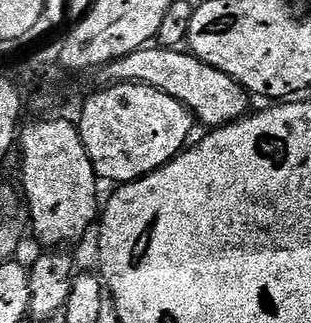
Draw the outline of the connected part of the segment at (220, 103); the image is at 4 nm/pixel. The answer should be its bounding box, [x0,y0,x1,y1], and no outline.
[99,44,250,128]

